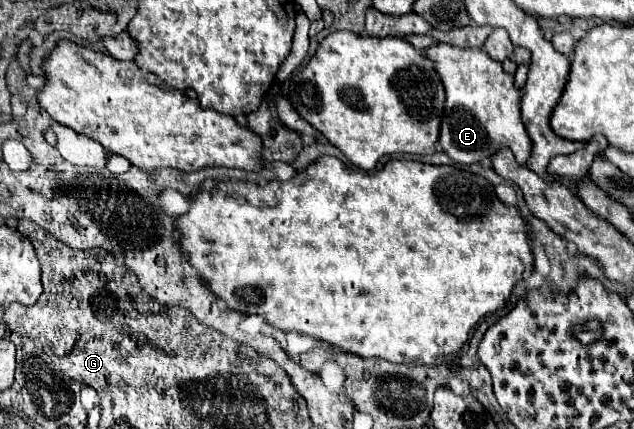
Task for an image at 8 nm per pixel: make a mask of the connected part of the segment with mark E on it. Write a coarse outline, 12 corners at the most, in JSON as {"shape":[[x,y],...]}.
{"shape":[[437,43],[447,93],[439,145],[477,163],[505,145],[525,163],[521,95],[483,49]]}

